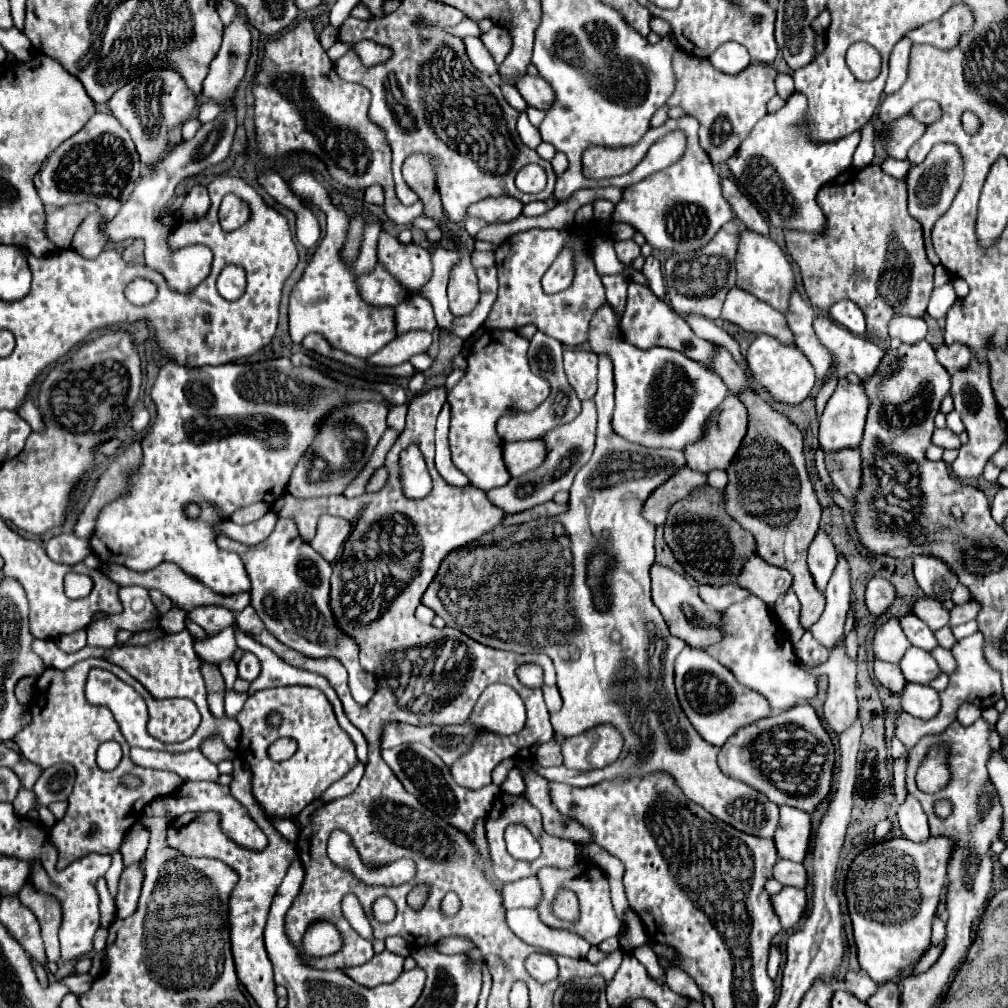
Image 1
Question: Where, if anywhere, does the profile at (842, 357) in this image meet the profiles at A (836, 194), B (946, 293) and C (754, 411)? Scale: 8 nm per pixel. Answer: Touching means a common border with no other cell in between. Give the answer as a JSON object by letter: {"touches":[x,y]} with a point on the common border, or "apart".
{"A":{"touches":[871,340]},"B":"apart","C":"apart"}

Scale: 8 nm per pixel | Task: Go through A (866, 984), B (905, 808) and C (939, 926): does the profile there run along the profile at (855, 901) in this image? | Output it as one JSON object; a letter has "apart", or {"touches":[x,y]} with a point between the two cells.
{"A":{"touches":[869,976]},"B":{"touches":[916,841]},"C":{"touches":[930,931]}}

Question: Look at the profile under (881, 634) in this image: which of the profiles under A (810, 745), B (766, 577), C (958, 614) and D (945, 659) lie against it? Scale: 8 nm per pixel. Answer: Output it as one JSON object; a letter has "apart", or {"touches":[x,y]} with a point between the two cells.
{"A":"apart","B":"apart","C":"apart","D":"apart"}

